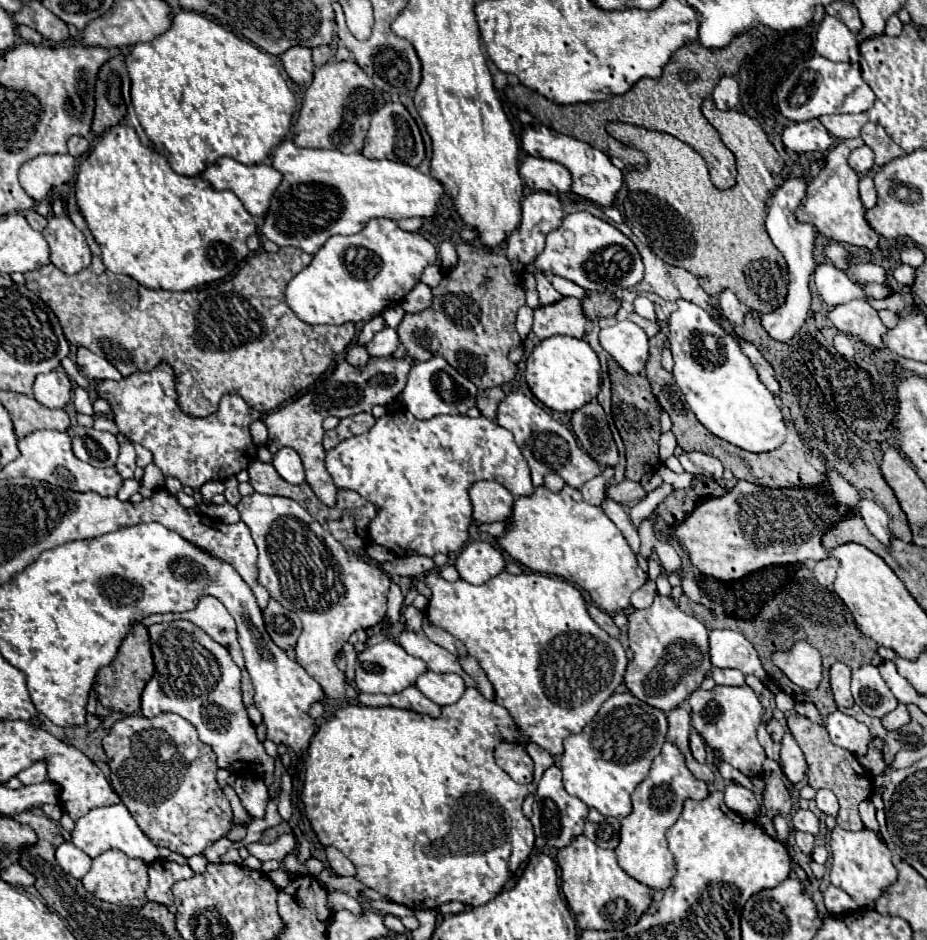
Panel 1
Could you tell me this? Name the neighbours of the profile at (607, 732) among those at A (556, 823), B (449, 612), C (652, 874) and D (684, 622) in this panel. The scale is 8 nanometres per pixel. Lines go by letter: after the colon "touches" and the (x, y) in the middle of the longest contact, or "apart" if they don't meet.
A: touches (567, 791)
B: touches (586, 723)
C: touches (642, 781)
D: touches (645, 702)

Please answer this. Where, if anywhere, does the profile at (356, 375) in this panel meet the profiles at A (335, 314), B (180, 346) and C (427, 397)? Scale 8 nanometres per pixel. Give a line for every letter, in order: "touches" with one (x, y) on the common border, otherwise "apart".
A: apart
B: touches (294, 397)
C: touches (406, 381)

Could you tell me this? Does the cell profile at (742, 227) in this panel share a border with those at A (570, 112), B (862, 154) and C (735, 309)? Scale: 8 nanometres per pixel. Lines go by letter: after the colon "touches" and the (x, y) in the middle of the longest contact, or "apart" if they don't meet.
A: touches (678, 140)
B: apart
C: touches (736, 296)

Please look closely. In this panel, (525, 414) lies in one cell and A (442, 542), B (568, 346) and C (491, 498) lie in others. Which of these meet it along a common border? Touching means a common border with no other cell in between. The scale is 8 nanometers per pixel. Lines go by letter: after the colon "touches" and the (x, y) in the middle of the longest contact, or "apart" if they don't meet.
A: touches (519, 449)
B: touches (542, 405)
C: apart

